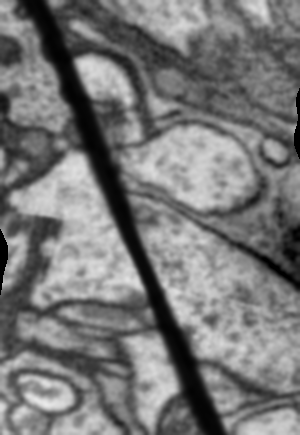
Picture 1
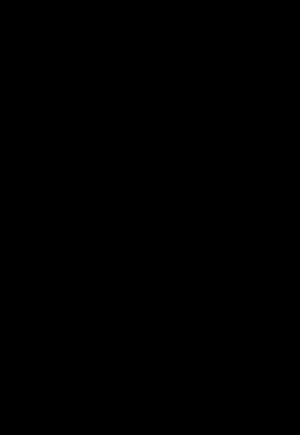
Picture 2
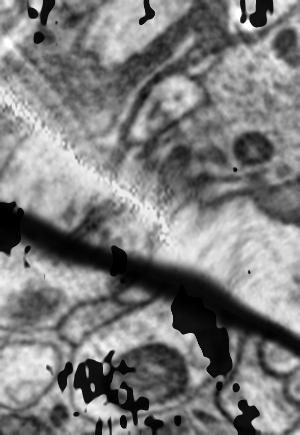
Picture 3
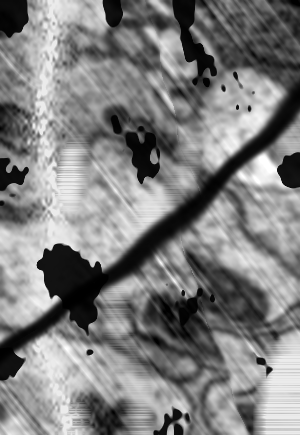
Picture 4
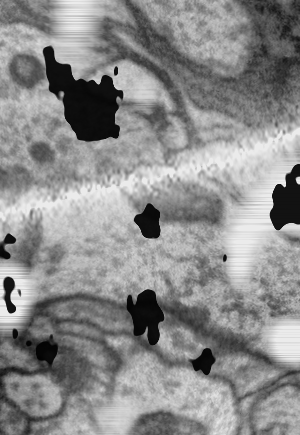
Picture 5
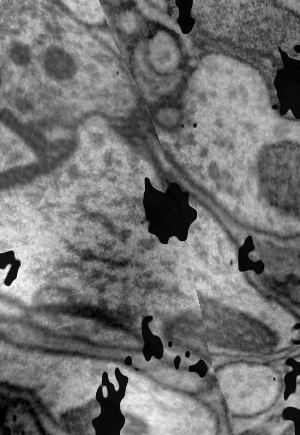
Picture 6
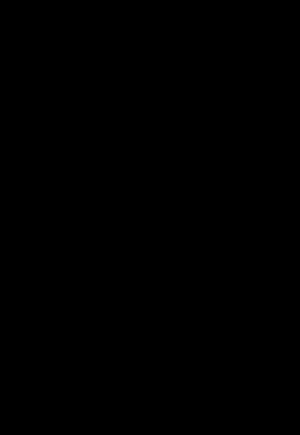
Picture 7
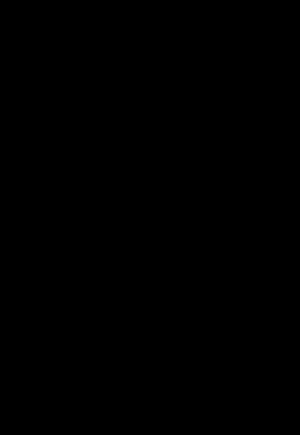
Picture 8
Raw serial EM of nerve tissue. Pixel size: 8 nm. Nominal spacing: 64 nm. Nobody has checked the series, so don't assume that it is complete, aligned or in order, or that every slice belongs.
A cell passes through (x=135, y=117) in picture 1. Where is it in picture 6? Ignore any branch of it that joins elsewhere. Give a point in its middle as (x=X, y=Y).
(x=167, y=117)

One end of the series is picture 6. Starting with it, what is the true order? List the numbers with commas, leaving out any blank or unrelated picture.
6, 4, 3, 1, 5

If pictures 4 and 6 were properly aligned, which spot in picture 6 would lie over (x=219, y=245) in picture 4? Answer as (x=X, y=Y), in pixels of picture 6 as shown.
(x=239, y=295)

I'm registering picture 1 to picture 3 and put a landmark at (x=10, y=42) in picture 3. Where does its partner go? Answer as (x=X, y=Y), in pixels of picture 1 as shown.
(x=258, y=6)

